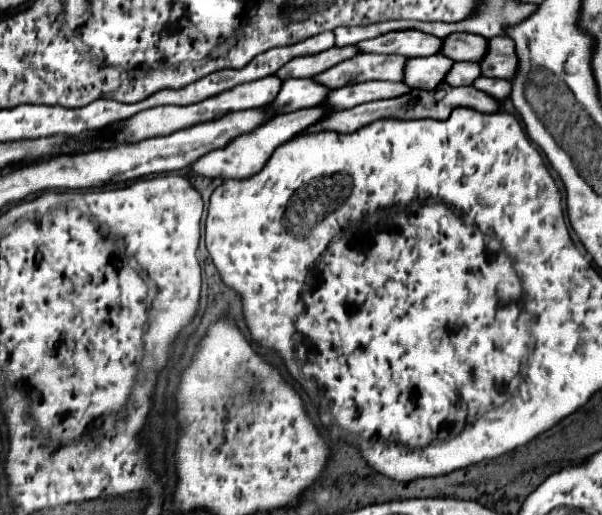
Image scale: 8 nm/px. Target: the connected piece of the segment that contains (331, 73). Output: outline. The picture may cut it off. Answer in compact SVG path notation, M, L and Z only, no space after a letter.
M355 54L329 70L313 76L313 80L329 90L341 88L343 84L357 84L363 80L389 80L399 82L403 74L405 56L383 56L383 54Z

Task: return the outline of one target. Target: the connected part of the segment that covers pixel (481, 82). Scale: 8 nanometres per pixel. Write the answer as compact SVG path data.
M479 76L473 82L473 88L489 94L495 100L505 100L509 96L509 92L511 92L511 84L507 80L501 80L501 78L485 78L485 76Z

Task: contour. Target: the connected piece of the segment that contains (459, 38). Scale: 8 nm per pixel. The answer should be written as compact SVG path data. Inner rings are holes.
M455 32L455 34L443 38L441 54L451 58L453 62L463 62L463 60L479 62L483 58L485 48L487 48L487 38L477 36L477 34Z

